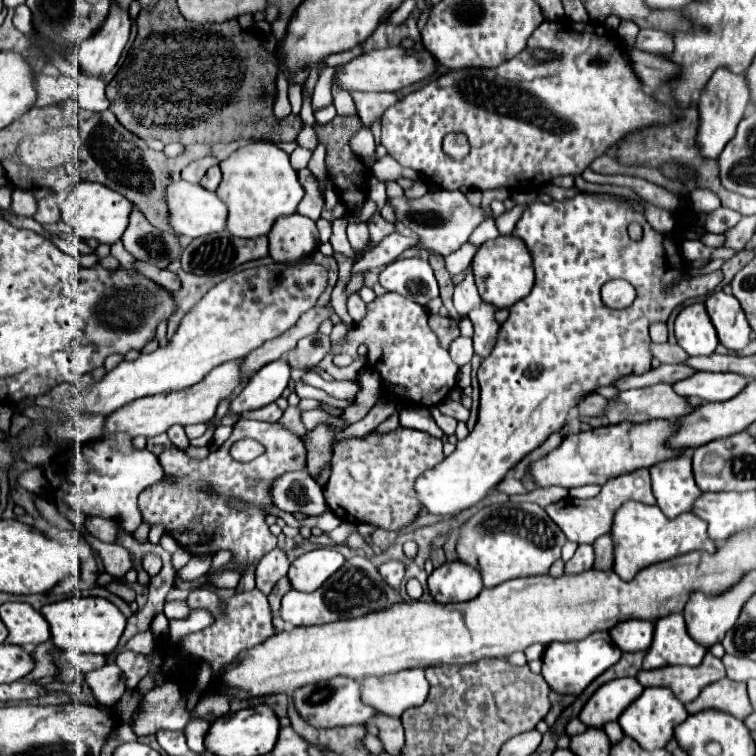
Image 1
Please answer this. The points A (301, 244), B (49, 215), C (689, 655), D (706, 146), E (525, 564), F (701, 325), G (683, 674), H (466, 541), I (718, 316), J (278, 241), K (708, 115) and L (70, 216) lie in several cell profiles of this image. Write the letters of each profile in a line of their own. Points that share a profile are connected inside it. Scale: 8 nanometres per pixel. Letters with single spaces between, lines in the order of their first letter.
A J
B
C
D K
E H
F
G
I
L

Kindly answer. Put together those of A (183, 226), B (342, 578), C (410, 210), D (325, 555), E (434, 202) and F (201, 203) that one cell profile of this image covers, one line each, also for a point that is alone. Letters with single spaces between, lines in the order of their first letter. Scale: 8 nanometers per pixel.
A F
B
C E
D

